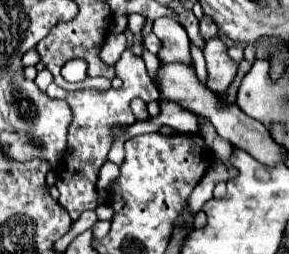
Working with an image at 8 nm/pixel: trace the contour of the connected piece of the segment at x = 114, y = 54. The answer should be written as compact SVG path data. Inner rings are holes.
M122 33L120 35L108 35L108 41L100 51L100 59L106 65L114 65L120 59L124 49L126 49L126 37Z

